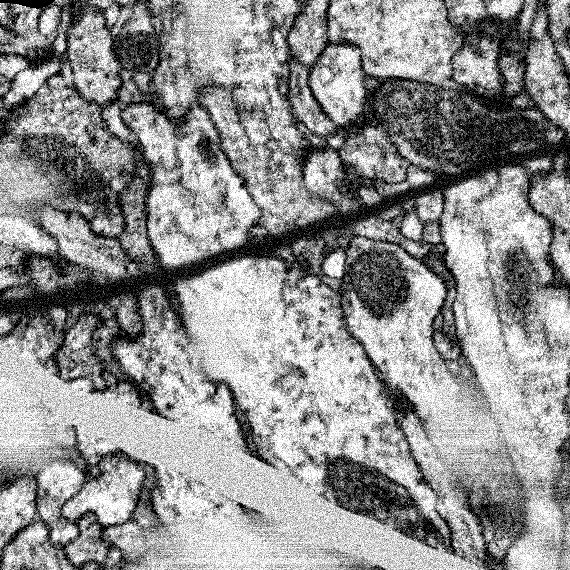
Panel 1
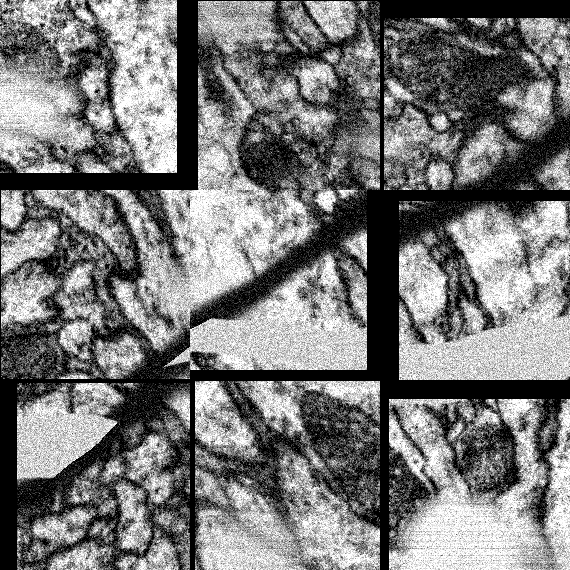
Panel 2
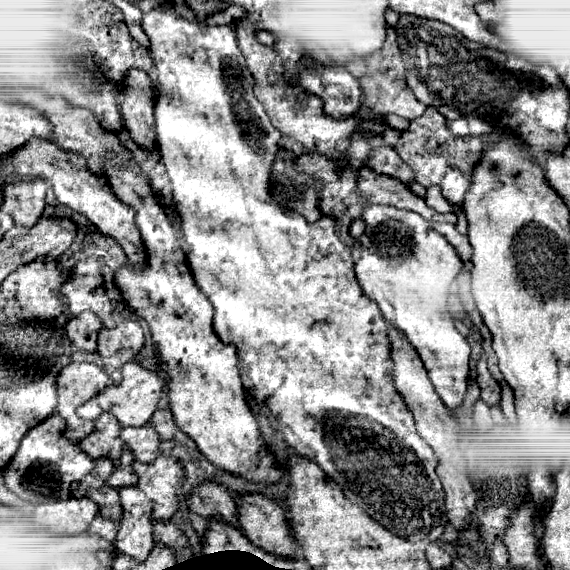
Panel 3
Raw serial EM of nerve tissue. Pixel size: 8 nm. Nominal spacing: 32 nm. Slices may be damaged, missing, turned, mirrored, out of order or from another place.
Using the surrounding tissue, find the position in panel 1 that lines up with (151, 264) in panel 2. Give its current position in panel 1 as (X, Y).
(149, 322)

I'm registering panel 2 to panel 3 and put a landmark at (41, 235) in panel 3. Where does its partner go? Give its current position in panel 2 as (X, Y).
(24, 240)

